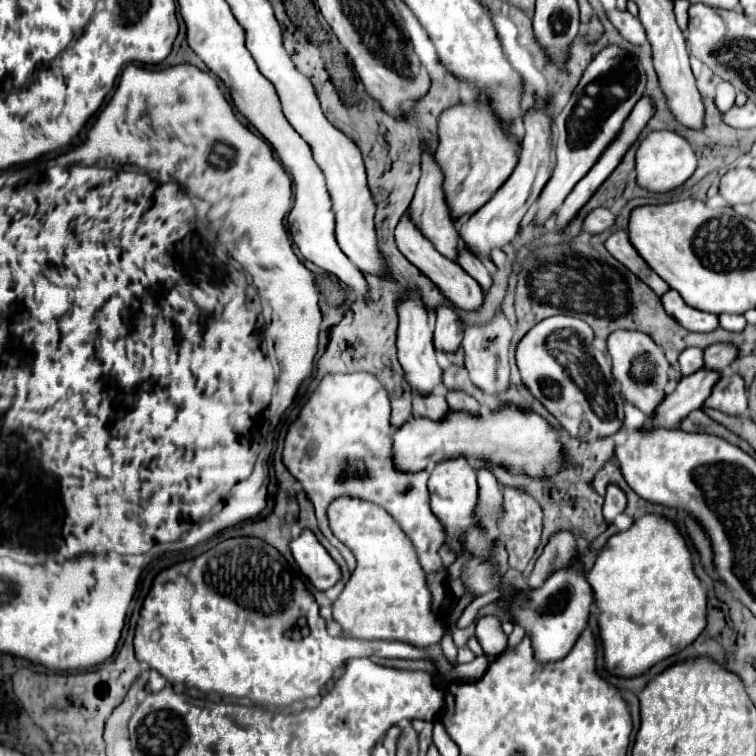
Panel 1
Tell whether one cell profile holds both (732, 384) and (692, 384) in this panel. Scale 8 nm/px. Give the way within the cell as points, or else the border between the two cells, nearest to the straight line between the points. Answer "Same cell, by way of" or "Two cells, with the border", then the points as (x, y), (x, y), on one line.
Two cells, with the border (702, 408), (707, 397), (713, 392), (713, 387), (715, 387), (725, 373)

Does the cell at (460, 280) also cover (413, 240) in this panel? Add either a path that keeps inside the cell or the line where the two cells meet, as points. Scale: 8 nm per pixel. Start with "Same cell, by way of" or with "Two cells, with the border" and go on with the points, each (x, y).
Same cell, by way of (447, 284)

